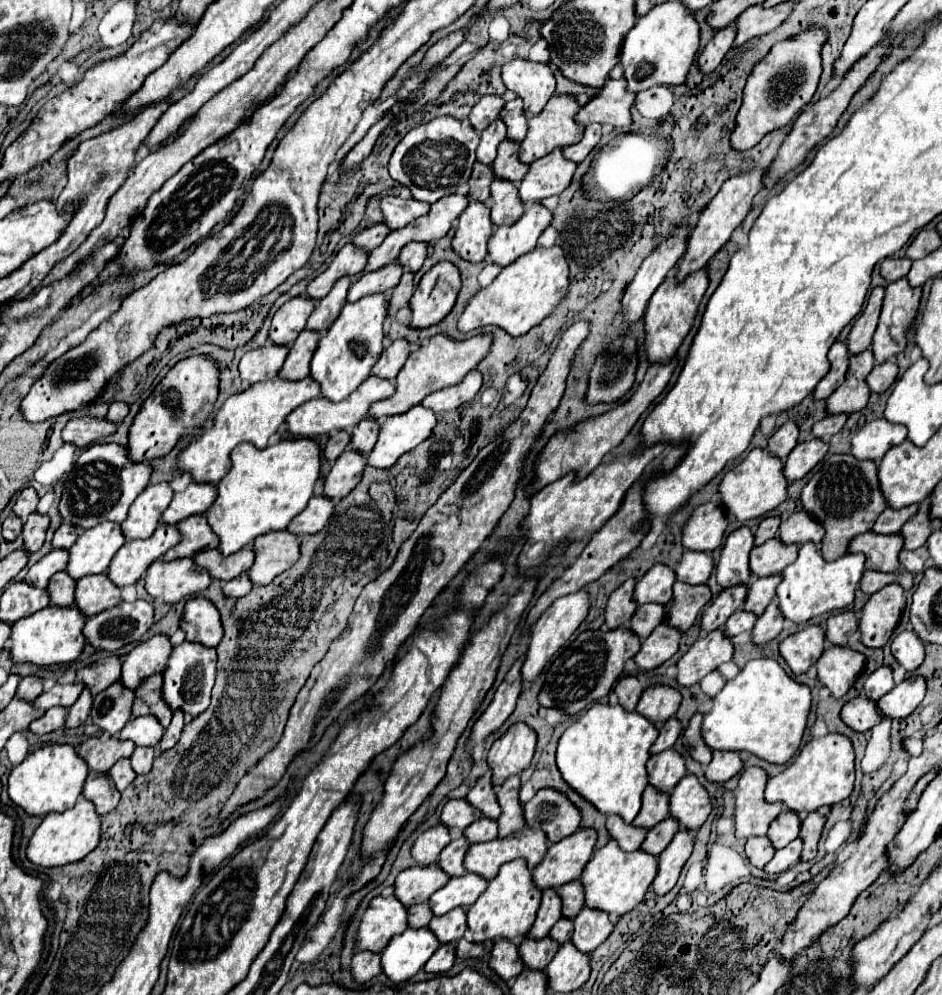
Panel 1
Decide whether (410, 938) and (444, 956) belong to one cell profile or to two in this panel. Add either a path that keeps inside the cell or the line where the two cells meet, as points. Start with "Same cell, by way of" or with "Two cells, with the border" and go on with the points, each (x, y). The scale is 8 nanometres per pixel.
Two cells, with the border (424, 968), (427, 961), (433, 956), (433, 953), (442, 944)

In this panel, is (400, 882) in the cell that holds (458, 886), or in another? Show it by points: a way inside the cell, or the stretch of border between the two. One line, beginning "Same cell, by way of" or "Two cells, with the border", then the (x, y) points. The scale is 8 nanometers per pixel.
Two cells, with the border (428, 902), (429, 899), (433, 896), (433, 893), (441, 889), (441, 887), (444, 887), (452, 878)

